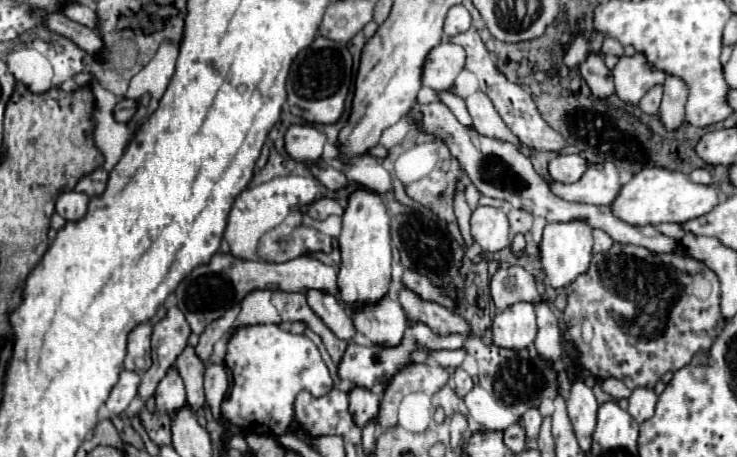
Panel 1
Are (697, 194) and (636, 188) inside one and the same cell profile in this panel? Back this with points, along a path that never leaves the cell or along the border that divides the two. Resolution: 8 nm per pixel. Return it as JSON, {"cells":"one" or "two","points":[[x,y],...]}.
{"cells":"one","points":[[666,192]]}

